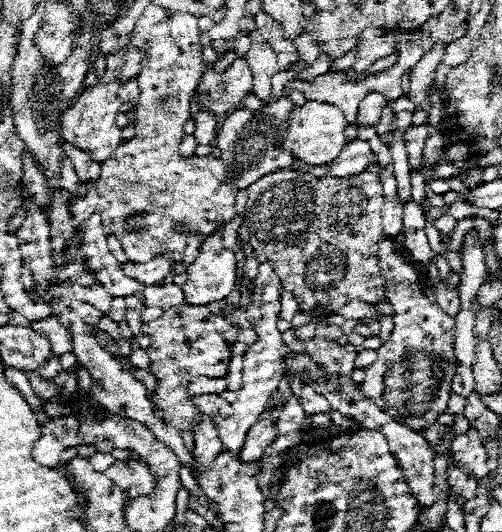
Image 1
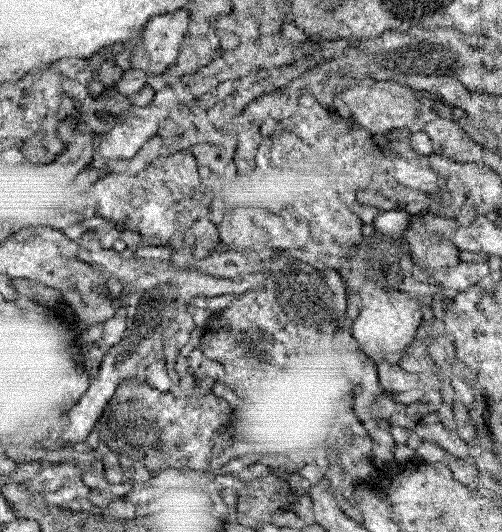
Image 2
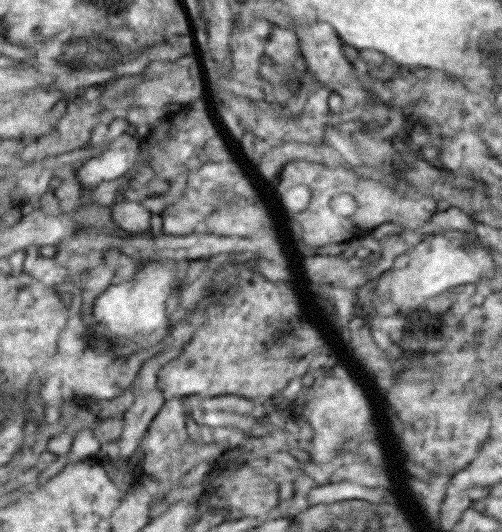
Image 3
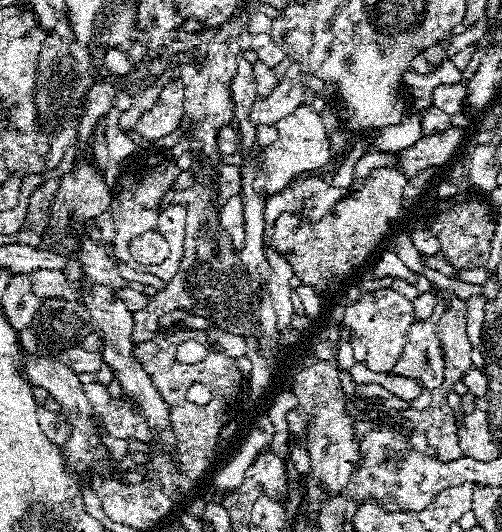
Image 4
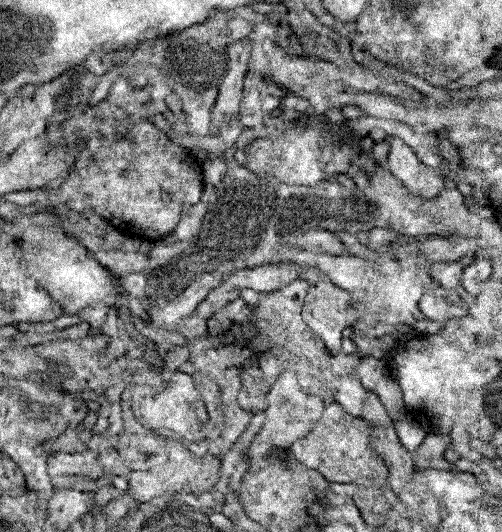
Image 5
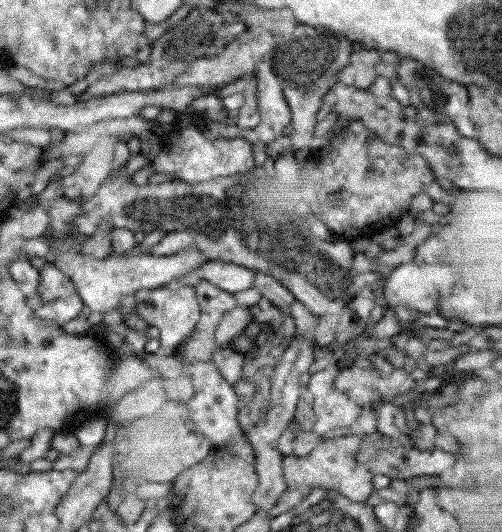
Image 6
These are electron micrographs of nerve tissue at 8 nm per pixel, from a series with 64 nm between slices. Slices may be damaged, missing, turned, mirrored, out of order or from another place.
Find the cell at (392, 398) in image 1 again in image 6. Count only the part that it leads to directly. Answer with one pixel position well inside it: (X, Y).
(332, 412)

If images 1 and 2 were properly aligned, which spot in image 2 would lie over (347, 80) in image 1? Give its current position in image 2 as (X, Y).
(437, 362)

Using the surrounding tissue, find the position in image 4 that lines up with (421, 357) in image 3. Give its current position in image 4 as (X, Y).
(314, 443)

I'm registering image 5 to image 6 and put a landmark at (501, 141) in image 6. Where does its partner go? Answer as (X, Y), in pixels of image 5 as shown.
(0, 141)

